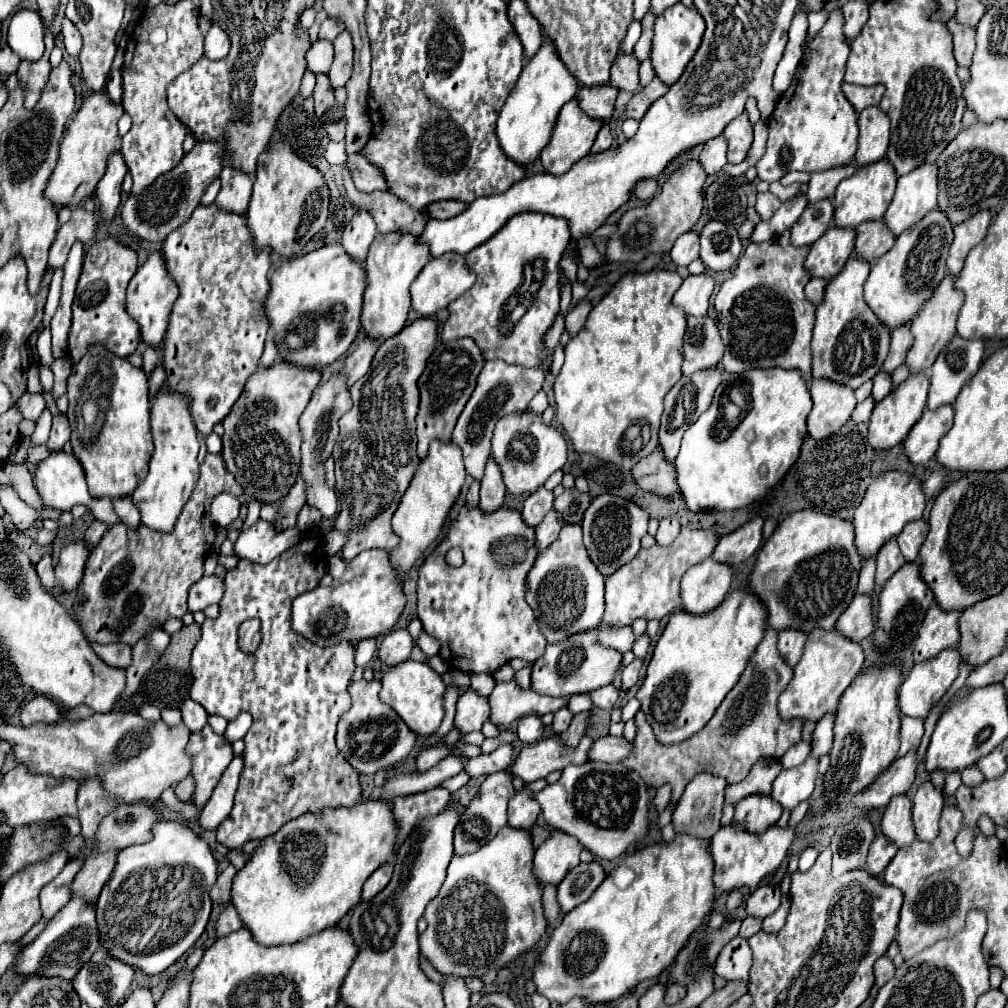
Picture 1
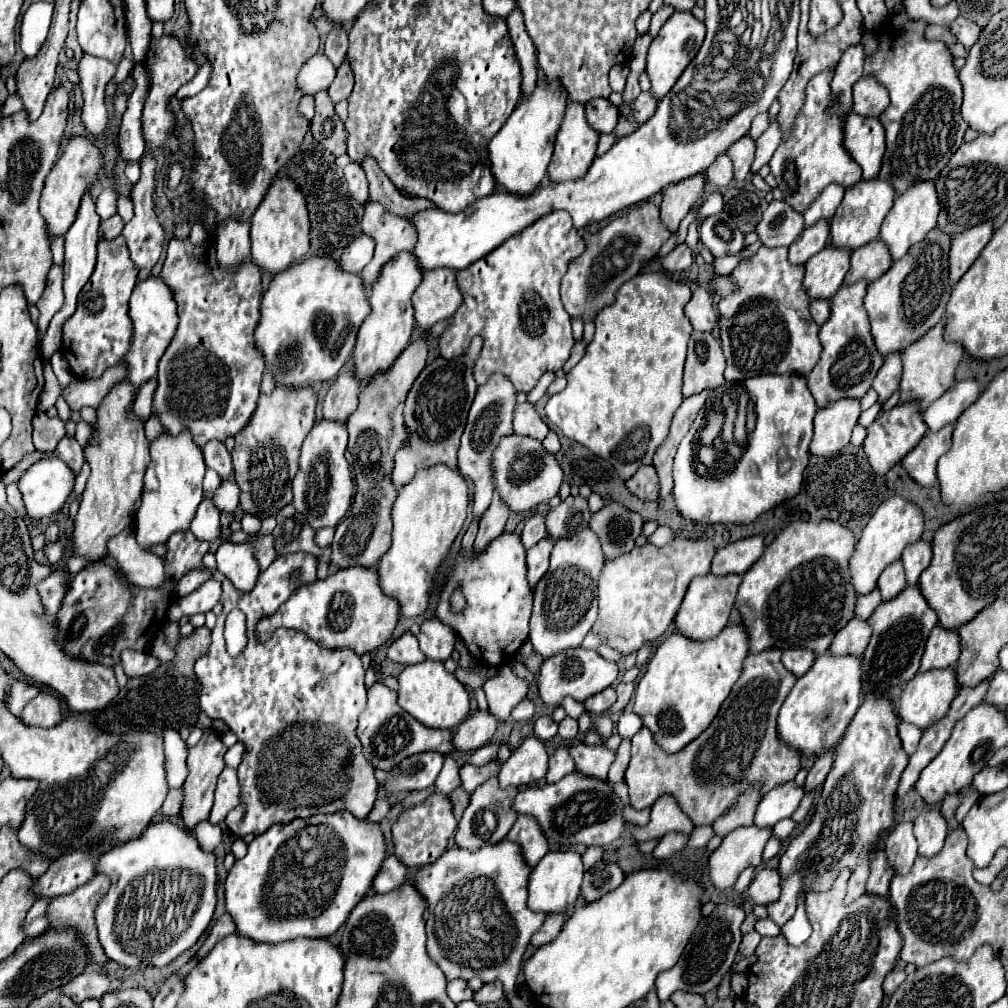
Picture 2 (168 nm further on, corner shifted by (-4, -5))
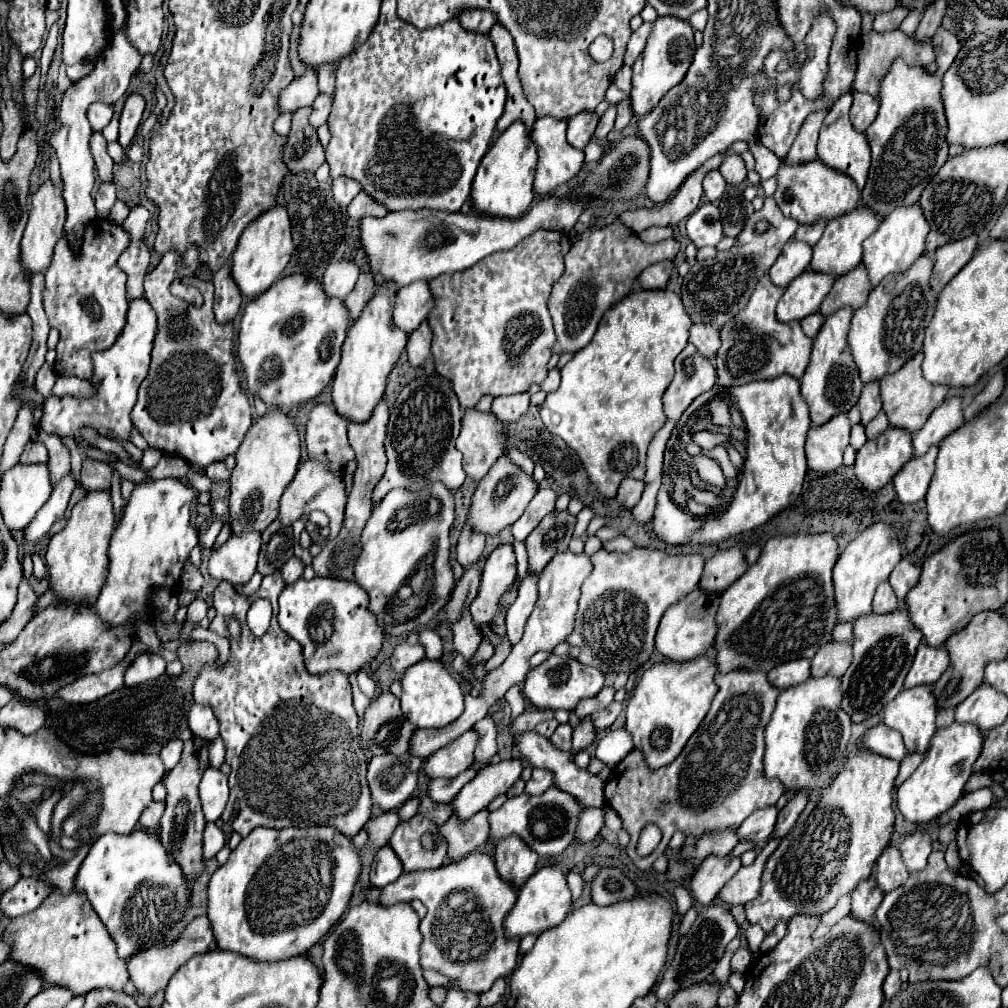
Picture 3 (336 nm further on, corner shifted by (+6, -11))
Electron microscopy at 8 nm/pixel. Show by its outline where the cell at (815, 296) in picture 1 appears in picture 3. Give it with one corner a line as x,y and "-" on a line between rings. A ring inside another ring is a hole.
811,314
811,316
807,316
807,318
801,322
801,328
803,328
803,332
805,332
809,338
815,338
815,336
819,334
823,322
825,322
825,318
823,318
821,314

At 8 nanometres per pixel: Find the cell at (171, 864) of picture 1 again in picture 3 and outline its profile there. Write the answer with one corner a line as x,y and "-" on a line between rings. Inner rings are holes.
143,830
127,836
109,832
95,840
75,876
75,890
89,896
93,910
115,940
121,958
157,944
183,918
189,906
189,884
183,880
179,864
171,864
171,856
167,856
159,838

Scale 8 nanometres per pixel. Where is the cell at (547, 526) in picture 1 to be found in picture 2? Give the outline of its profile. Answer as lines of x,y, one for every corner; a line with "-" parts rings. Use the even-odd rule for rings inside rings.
547,536
547,538
539,540
535,546
531,546
527,550
527,566
529,566
529,584
531,584
531,588
539,582
539,578
549,568
549,554
551,554
553,546
555,546
555,540

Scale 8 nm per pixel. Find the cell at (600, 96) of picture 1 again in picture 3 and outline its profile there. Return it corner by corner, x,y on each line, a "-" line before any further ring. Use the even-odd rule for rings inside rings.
581,112
579,116
573,116
569,120
569,130
567,130
569,144
573,148
577,148
577,150
583,150
589,144
591,136
593,136
593,132
597,128
597,122
599,122
599,118
597,118
595,112
591,112
591,114

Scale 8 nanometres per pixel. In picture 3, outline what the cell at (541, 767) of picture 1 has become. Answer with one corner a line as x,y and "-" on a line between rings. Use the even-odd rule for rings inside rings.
501,760
499,764
487,764
475,774
475,778
455,796
451,802
453,814
459,820
475,816
479,810
485,810
499,794
505,794
513,782
521,776
521,760

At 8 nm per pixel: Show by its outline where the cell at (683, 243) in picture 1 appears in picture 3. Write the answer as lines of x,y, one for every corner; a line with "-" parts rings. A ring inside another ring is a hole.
657,262
647,266
641,274
639,274
639,284
643,290
657,290
657,288
665,288
669,282
669,274
673,270
673,262

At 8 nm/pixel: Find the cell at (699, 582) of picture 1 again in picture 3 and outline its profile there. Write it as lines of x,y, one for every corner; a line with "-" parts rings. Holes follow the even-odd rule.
693,590
685,600
681,600
677,606
673,604
659,624
659,634
655,638
657,650
673,660
673,662
685,662
695,660
701,654
707,652
707,648
713,644
715,638
715,612
719,608
719,594
707,594
703,590

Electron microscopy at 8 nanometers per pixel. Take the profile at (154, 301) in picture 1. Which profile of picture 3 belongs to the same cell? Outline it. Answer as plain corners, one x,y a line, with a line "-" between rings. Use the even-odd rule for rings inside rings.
137,298
129,302
127,312
127,324
117,338
117,342
103,352
93,354
93,396
49,396
43,404
43,418
41,418
41,430
47,434
57,434
59,438
73,438
81,448
87,448
89,444
81,438
83,428
93,428
101,436
117,436
119,440
129,442
129,434
133,430
133,422
129,418
129,412
137,400
139,384
147,376
149,360
151,360
151,344
155,338
157,328
157,316
151,304
147,304
145,298

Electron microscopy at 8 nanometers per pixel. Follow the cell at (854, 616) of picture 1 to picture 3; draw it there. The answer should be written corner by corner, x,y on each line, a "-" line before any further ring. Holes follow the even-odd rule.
829,642
811,660
811,676
821,678
821,676
835,676
841,678
843,672
847,672
851,664
851,644
839,644
839,642

